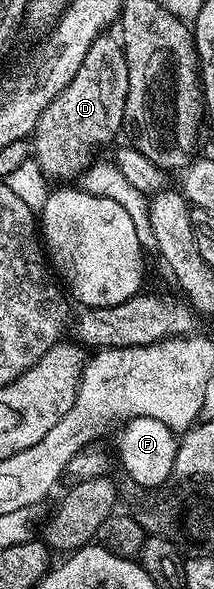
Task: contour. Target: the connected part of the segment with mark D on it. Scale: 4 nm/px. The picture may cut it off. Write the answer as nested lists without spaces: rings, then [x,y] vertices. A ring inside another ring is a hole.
[[[104,32],[97,36],[97,40],[93,40],[93,44],[89,44],[89,52],[85,52],[85,60],[81,64],[81,68],[77,68],[77,73],[73,75],[73,80],[69,80],[69,85],[65,87],[65,92],[61,92],[61,96],[57,96],[57,100],[53,100],[53,104],[49,104],[49,108],[45,108],[45,112],[41,112],[41,120],[37,120],[37,128],[33,135],[33,162],[36,162],[38,173],[46,174],[48,179],[55,178],[59,184],[67,184],[72,180],[70,178],[78,179],[80,175],[92,165],[93,157],[91,158],[91,149],[94,146],[107,146],[114,140],[118,134],[124,129],[123,117],[125,116],[125,100],[129,92],[129,72],[125,64],[125,56],[123,55],[123,48],[120,39],[114,33]]]

